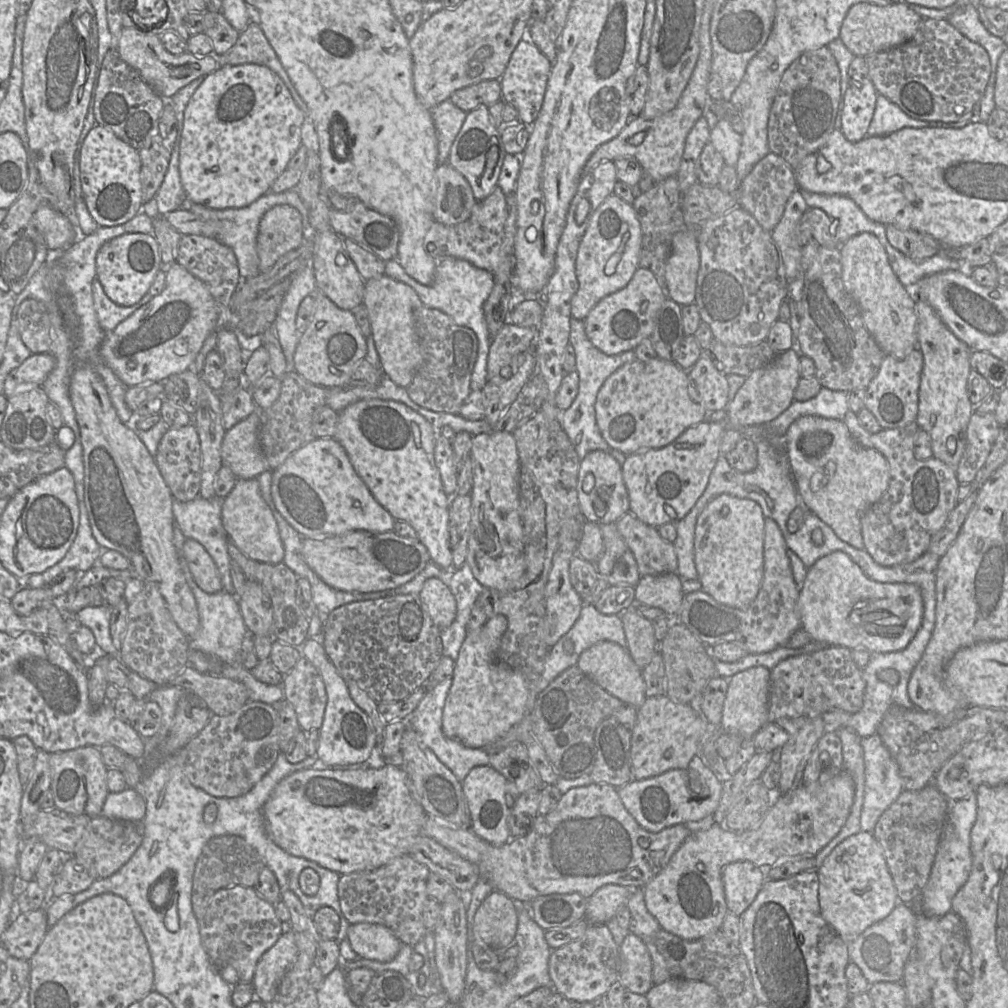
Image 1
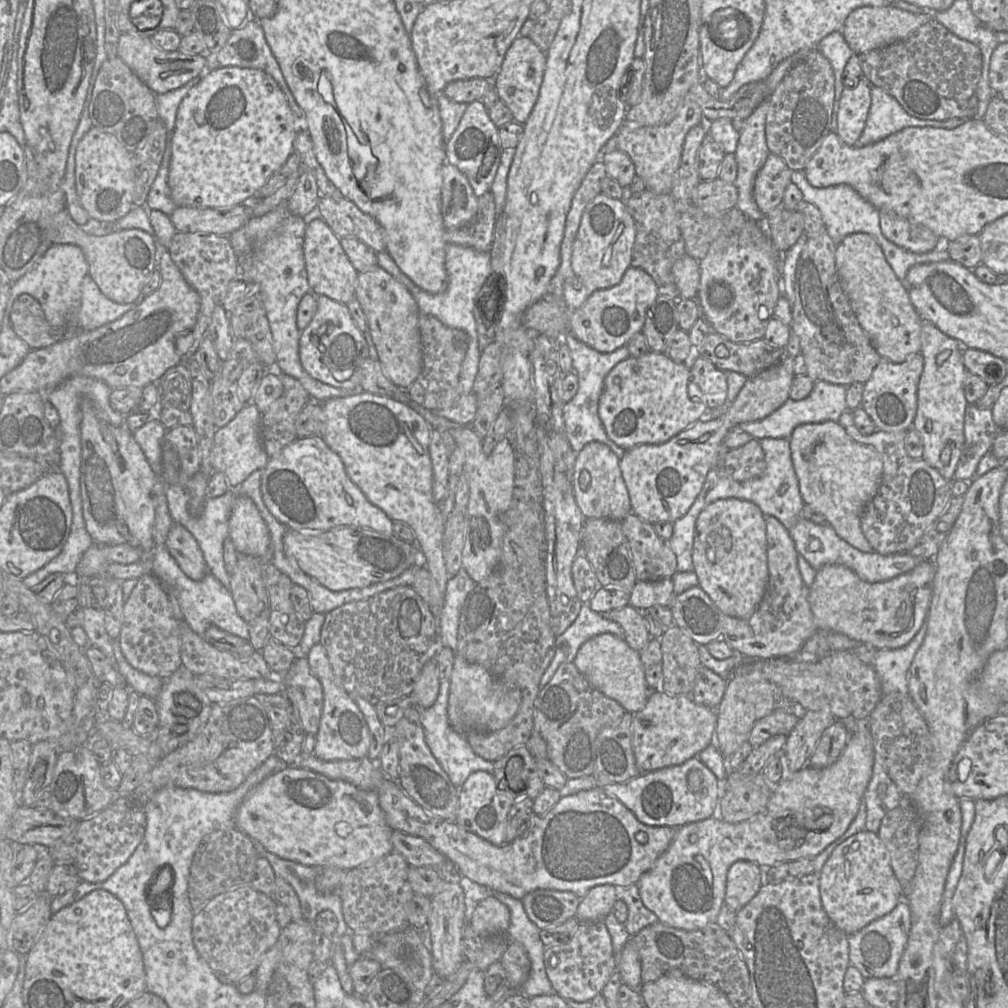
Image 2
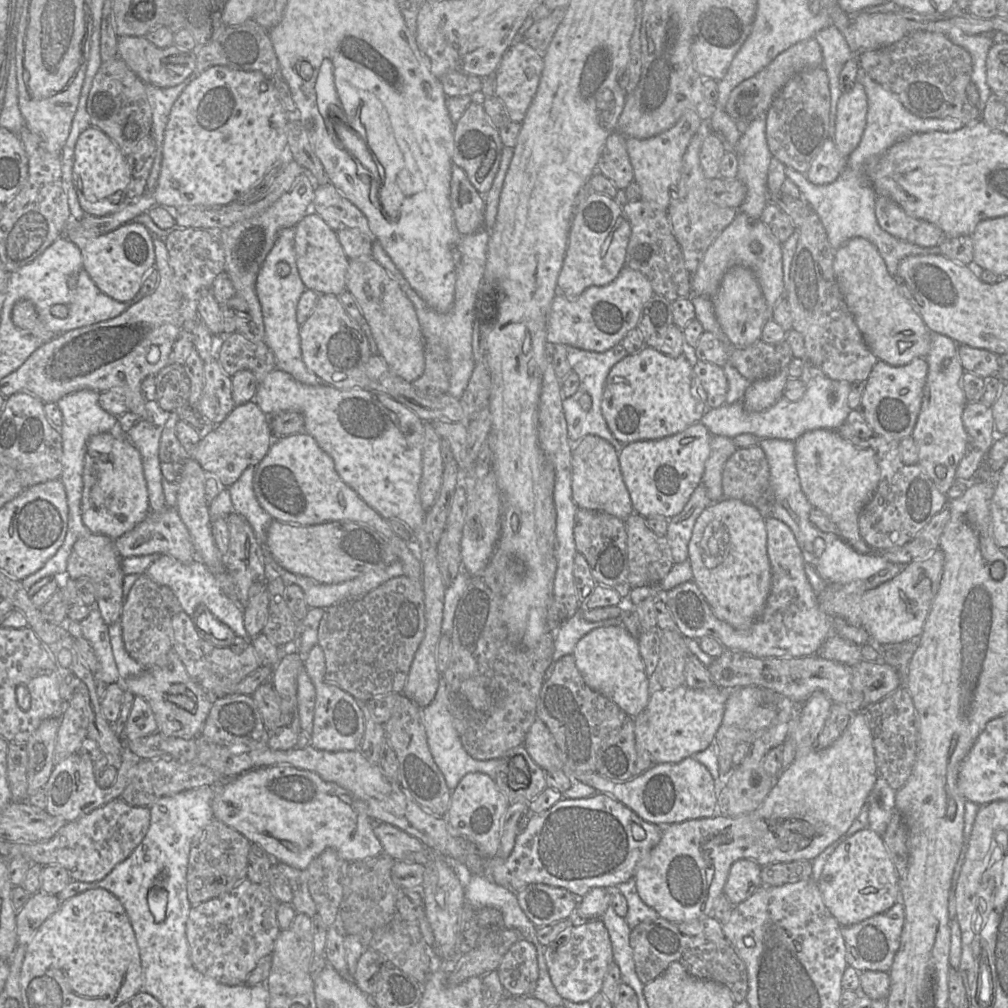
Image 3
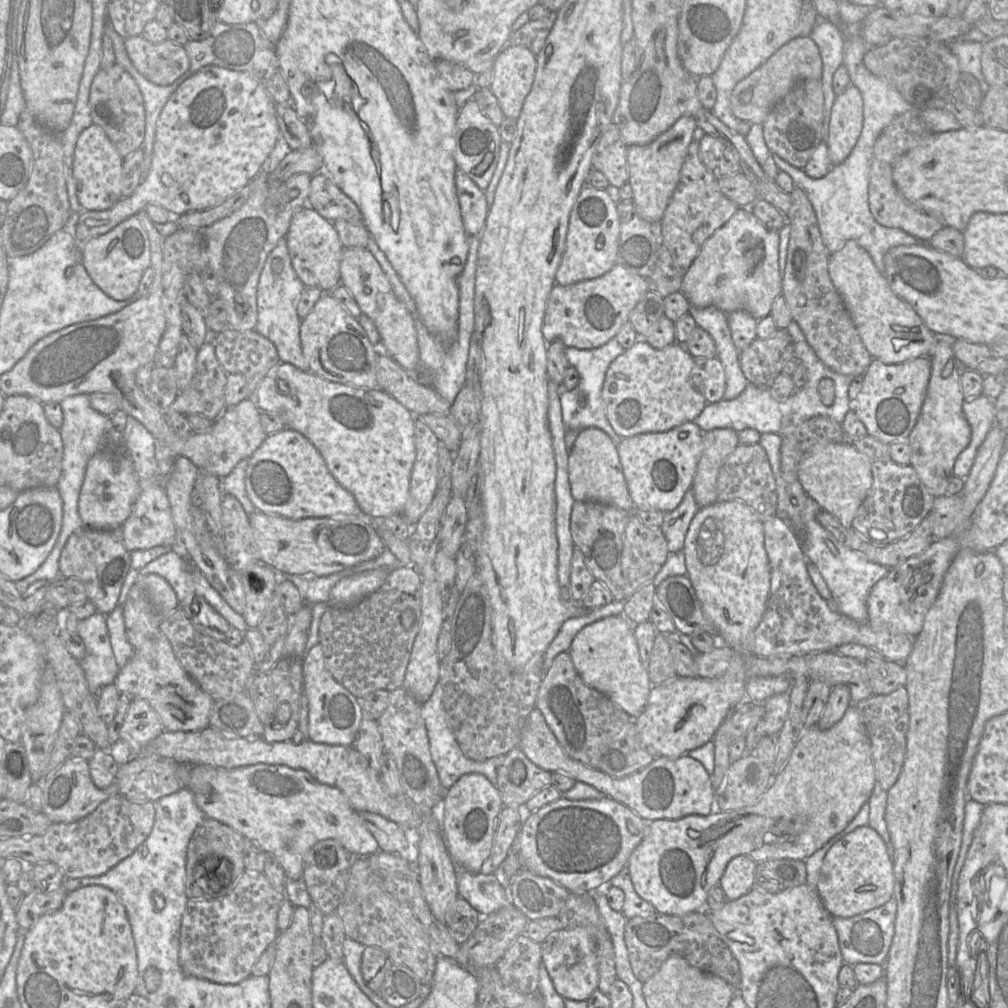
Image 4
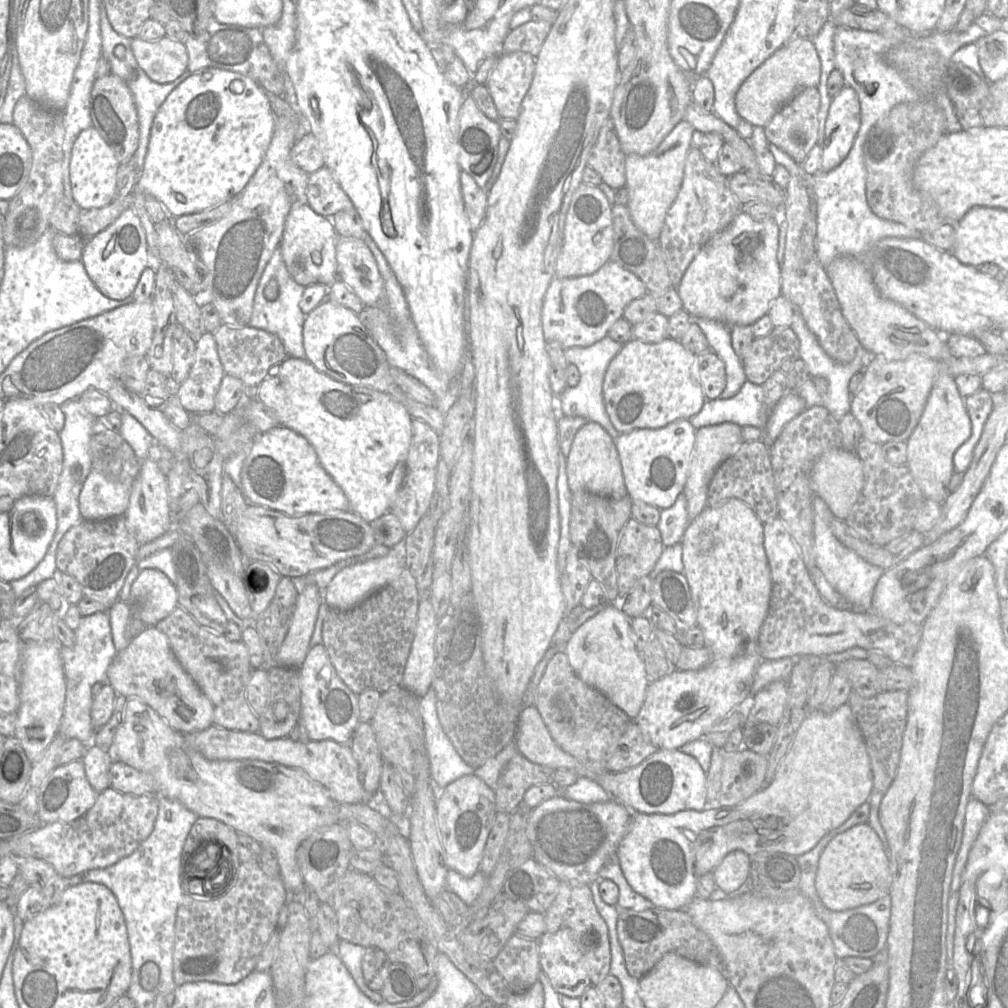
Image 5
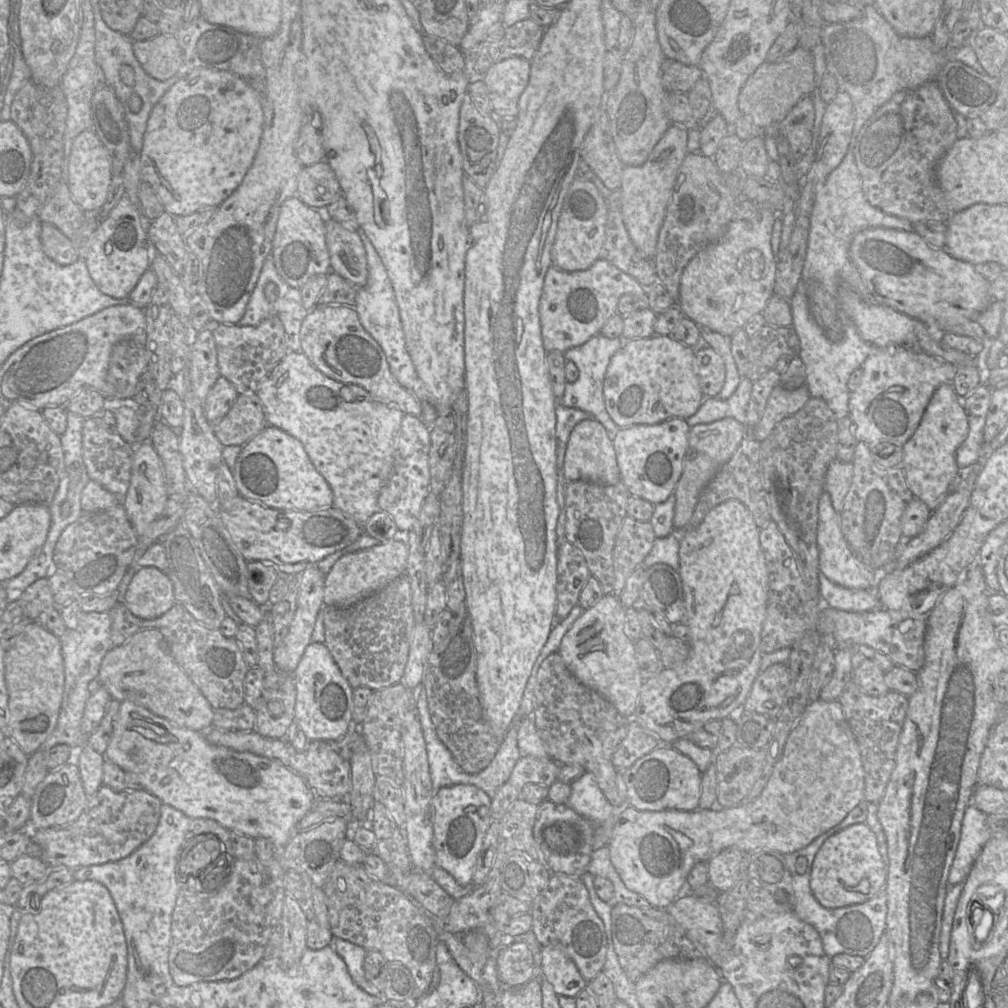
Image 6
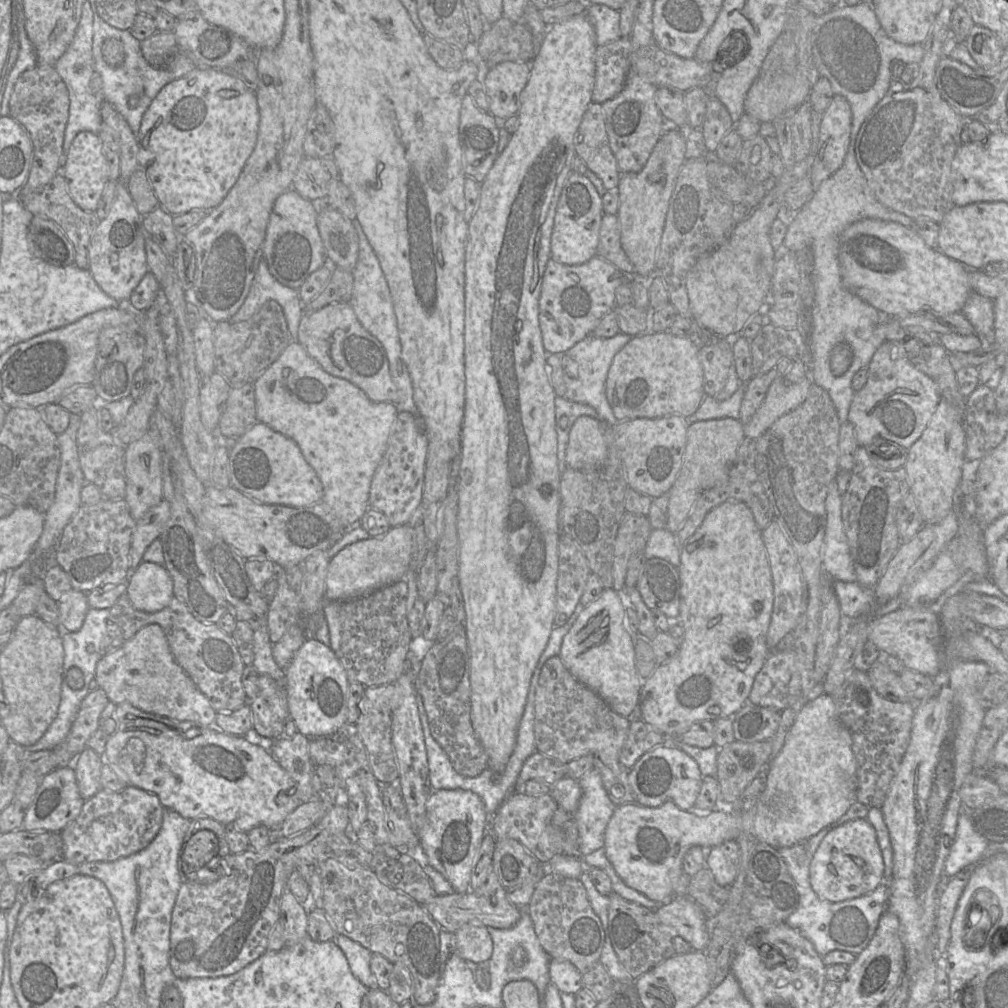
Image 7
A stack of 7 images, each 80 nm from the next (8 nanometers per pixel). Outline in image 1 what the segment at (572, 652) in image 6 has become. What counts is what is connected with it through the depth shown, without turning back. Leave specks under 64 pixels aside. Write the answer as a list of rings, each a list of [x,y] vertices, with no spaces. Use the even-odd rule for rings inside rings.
[[[606,640],[597,642],[580,654],[577,667],[593,682],[624,704],[639,708],[644,703],[646,695],[642,669],[634,662],[628,648]]]

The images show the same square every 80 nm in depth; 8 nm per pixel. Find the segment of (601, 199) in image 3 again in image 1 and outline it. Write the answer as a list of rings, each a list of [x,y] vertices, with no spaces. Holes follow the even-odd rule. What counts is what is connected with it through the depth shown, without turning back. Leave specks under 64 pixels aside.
[[[613,194],[608,196],[593,213],[579,244],[575,262],[579,287],[570,302],[572,317],[584,320],[601,299],[629,283],[639,267],[641,241],[641,227],[632,205]]]

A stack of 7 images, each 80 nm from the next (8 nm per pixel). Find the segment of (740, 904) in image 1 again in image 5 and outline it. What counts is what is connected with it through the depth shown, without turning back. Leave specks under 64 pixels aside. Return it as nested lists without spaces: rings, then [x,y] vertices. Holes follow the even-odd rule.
[[[733,850],[712,871],[717,889],[722,891],[724,897],[735,894],[749,881],[751,864],[749,855],[741,850]]]

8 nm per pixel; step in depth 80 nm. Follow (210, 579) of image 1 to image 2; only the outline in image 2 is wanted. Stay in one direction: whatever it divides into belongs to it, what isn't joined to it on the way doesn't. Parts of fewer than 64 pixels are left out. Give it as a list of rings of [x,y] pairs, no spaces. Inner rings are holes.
[[[174,522],[165,544],[186,576],[199,581],[206,575],[208,567],[203,553],[194,536],[184,526]]]

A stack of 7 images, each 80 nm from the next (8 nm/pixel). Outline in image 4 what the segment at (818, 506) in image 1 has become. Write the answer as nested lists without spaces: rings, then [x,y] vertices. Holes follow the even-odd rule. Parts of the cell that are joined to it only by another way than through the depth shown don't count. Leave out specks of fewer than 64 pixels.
[[[846,439],[840,443],[819,442],[813,445],[799,463],[798,480],[806,494],[822,510],[836,517],[845,528],[851,528],[859,507],[871,489],[873,476],[868,457]]]

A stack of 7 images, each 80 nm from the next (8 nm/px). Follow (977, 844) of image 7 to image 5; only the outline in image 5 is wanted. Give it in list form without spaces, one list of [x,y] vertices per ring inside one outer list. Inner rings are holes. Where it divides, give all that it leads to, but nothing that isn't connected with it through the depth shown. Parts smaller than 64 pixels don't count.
[[[971,797],[966,806],[962,843],[954,865],[951,892],[959,892],[969,852],[976,841],[978,834],[991,813],[991,808]]]

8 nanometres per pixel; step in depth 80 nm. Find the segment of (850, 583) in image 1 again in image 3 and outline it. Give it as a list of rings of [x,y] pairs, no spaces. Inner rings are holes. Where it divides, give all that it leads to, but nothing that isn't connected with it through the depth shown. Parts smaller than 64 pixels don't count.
[[[937,549],[928,557],[905,565],[892,579],[866,591],[858,590],[855,583],[828,583],[818,595],[818,602],[820,608],[829,616],[841,617],[852,626],[866,629],[877,646],[901,644],[921,636],[940,586],[943,564],[944,554]]]

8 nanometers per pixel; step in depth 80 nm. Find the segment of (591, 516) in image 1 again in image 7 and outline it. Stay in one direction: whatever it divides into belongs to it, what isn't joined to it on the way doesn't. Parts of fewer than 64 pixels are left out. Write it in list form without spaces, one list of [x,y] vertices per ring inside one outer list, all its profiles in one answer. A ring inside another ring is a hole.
[[[588,415],[579,416],[569,434],[566,464],[574,469],[597,469],[608,457],[605,421]]]

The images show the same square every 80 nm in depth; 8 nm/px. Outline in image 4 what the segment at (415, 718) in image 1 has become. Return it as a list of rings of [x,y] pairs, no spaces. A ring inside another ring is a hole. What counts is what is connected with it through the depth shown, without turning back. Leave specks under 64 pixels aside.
[[[438,682],[430,698],[421,704],[422,717],[425,722],[429,739],[430,753],[436,766],[441,785],[445,789],[449,789],[464,774],[479,773],[486,776],[492,784],[497,786],[498,769],[503,764],[506,755],[498,755],[484,761],[474,761],[466,757],[454,734],[449,728],[442,698],[443,689],[441,684]]]

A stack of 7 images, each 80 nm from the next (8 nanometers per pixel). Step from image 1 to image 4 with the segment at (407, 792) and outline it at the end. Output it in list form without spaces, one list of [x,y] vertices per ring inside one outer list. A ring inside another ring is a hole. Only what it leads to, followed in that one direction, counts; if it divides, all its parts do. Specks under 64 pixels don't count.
[[[264,763],[233,769],[199,764],[191,767],[186,788],[193,792],[196,804],[206,817],[216,819],[255,841],[267,854],[272,854],[278,860],[288,879],[302,878],[304,855],[320,840],[338,840],[356,856],[370,856],[380,850],[377,840],[365,827],[347,796],[337,787],[318,782],[303,769]]]

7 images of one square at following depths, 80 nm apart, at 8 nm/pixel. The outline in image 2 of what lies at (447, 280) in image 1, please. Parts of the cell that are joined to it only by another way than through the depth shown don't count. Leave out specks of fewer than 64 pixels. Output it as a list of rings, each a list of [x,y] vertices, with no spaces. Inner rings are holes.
[[[447,245],[445,256],[445,269],[448,276],[446,289],[438,294],[431,294],[416,286],[397,267],[386,251],[376,253],[377,265],[390,274],[395,280],[403,284],[414,298],[419,312],[437,318],[444,325],[464,331],[468,335],[468,348],[462,362],[460,372],[461,395],[472,392],[473,384],[478,372],[481,351],[478,348],[474,308],[477,305],[477,296],[485,282],[492,275],[490,253],[480,252],[470,247]]]

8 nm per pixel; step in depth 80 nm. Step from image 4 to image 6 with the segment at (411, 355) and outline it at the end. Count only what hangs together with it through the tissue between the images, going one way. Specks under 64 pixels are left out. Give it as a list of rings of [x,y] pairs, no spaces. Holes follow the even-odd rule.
[[[325,218],[325,239],[331,271],[354,287],[362,287],[368,270],[365,249],[357,232]]]

